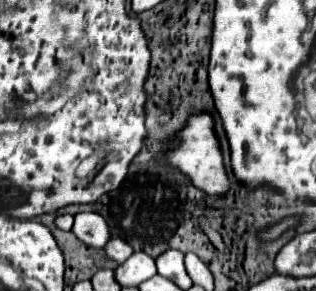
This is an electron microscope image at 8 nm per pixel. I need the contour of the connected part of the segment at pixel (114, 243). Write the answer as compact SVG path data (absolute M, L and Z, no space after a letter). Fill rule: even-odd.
M112 238L112 240L104 246L104 252L106 252L106 256L108 256L110 260L122 264L134 250L132 250L132 246L130 246L128 242L124 242L124 240L120 240L120 238Z

